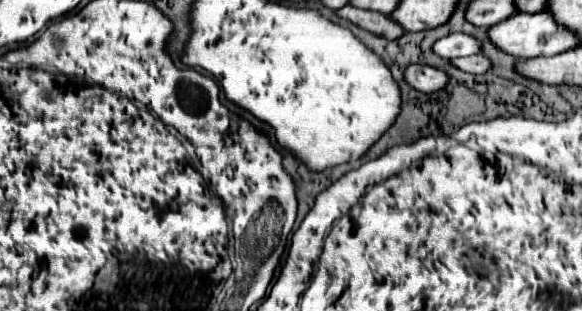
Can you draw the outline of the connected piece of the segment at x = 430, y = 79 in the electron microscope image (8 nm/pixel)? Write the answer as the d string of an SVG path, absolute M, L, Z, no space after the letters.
M412 64L406 68L406 80L412 88L430 94L430 92L438 92L438 90L446 88L446 84L450 82L450 76L434 66Z

